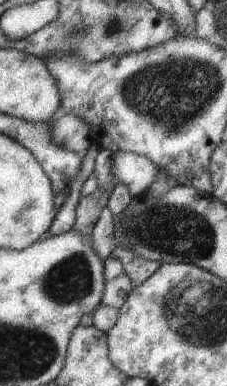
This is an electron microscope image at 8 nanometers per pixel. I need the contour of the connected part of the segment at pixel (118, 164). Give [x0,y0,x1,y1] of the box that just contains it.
[112,153,157,197]

